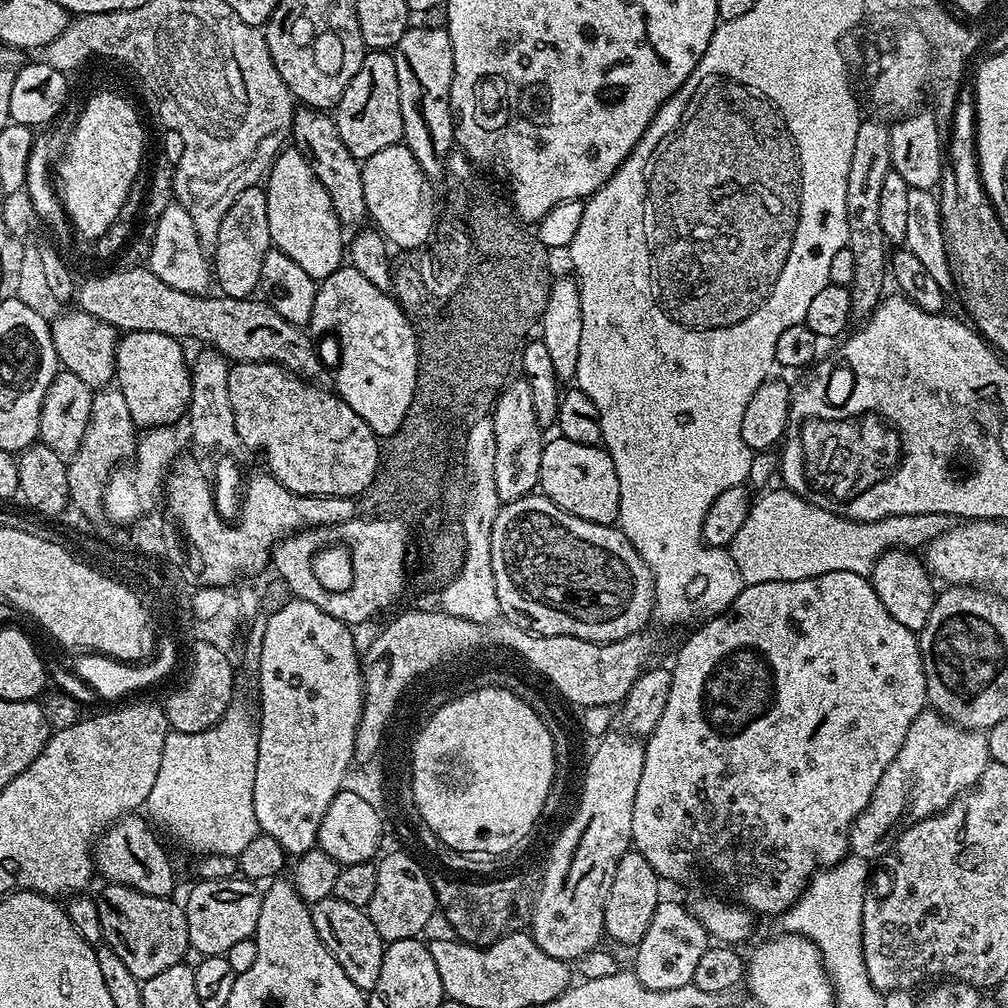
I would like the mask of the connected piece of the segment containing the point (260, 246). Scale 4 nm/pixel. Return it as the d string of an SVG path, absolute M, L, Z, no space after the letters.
M260 186L242 190L242 194L234 198L234 206L226 210L222 226L218 226L216 247L211 249L210 263L215 287L220 287L217 289L230 298L249 298L260 287L262 258L266 258L269 248L273 247L270 218L266 210L267 197L267 191Z

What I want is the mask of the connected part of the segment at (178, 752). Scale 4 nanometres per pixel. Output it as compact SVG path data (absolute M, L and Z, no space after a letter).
M234 702L226 710L226 714L222 717L213 728L202 730L198 734L182 734L181 732L169 731L166 738L166 746L162 746L162 766L158 766L158 778L154 778L154 790L150 790L150 798L148 799L146 808L147 811L152 811L151 819L157 825L165 824L182 843L188 848L193 848L199 854L207 854L210 856L235 856L240 855L240 852L254 841L257 833L260 832L260 827L256 821L254 814L254 770L258 762L258 742L256 741L258 735L257 725L248 717L246 709L240 705L240 702Z

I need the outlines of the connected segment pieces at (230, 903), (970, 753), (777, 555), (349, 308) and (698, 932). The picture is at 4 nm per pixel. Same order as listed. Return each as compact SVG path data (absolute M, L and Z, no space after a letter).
M245 878L200 880L182 900L186 926L190 930L190 946L203 956L227 956L230 946L255 937L258 914L262 910L262 892Z
M925 710L910 722L902 750L894 754L894 762L886 766L866 810L854 818L848 831L848 846L851 855L869 862L879 861L885 855L884 839L891 837L892 824L905 816L905 821L915 822L944 811L957 799L959 790L971 790L982 778L988 759L988 738L983 731L960 728L944 719L939 712Z
M787 488L765 491L757 495L752 505L752 512L746 514L746 522L742 522L742 530L734 534L730 551L734 558L734 566L738 566L738 574L742 574L745 585L762 582L790 582L802 578L814 578L818 574L834 574L835 572L853 572L859 576L868 576L872 565L881 553L896 550L918 550L929 544L935 536L941 536L950 527L947 516L938 514L918 514L917 516L887 516L881 520L847 520L844 516L835 516L832 512L814 506L803 500L798 494Z
M342 266L334 274L319 281L314 298L314 314L306 328L316 338L333 332L340 339L340 365L336 368L334 385L336 395L344 399L346 406L350 406L350 410L354 410L354 414L358 414L358 418L362 418L366 426L370 426L377 438L387 438L396 433L398 426L402 426L406 418L406 410L410 410L420 361L412 323L396 303L396 297L378 290L378 286L362 278L356 268Z
M661 899L660 904L654 910L654 918L650 918L650 926L646 934L642 934L639 944L635 945L636 965L634 971L638 982L650 990L678 990L678 986L686 986L694 978L694 970L698 967L702 954L710 947L710 937L702 922L687 907L683 908L676 900Z

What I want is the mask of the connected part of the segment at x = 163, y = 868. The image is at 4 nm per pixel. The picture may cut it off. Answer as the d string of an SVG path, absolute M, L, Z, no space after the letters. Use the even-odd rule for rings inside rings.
M129 814L120 817L104 830L94 845L94 868L109 884L130 886L142 894L171 897L176 876L172 873L172 860L158 837L152 833L153 825L140 817ZM152 827L152 828L151 828Z

